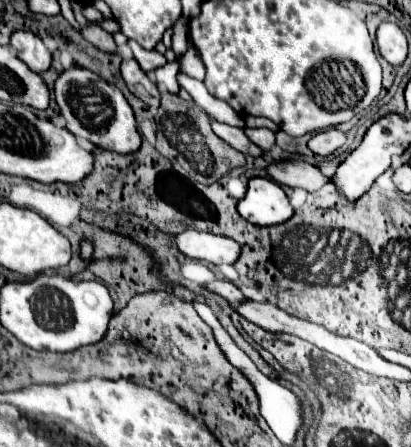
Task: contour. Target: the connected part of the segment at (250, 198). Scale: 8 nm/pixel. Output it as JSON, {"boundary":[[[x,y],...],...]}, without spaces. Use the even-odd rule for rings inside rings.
{"boundary":[[[252,178],[248,182],[248,192],[240,200],[238,212],[256,226],[282,224],[294,214],[284,190],[268,178]]]}

